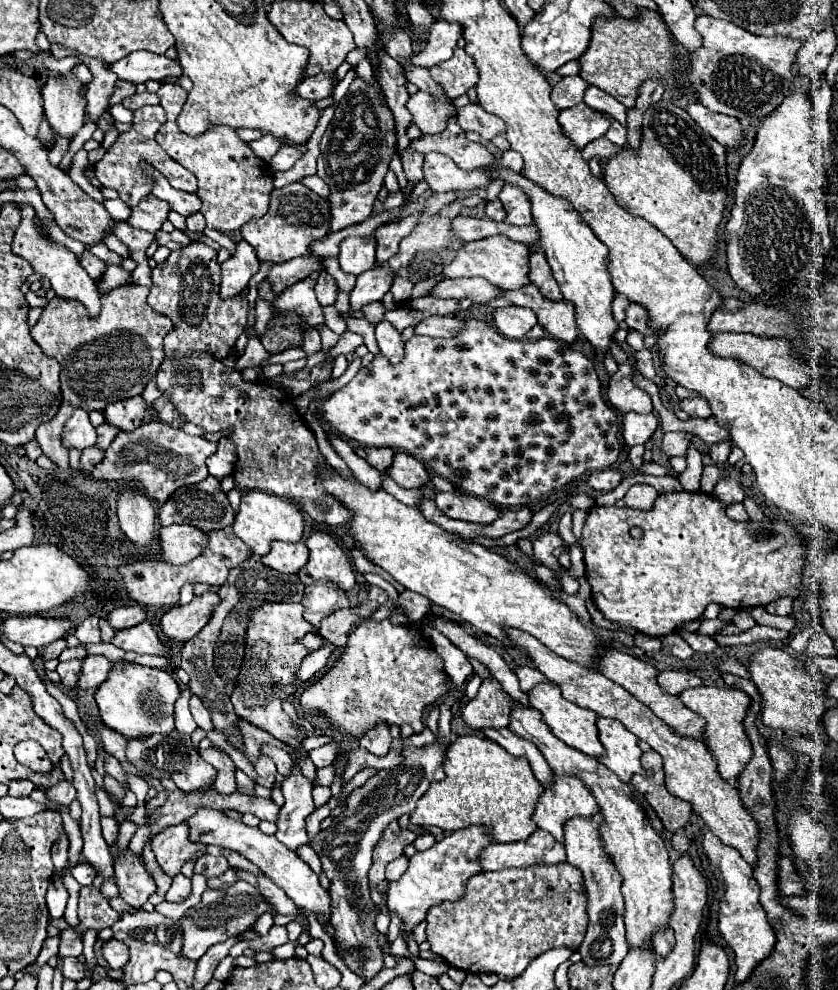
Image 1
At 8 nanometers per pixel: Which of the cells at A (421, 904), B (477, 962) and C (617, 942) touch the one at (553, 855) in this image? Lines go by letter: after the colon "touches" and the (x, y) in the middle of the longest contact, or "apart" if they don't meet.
A: touches (480, 855)
B: touches (526, 867)
C: touches (565, 851)

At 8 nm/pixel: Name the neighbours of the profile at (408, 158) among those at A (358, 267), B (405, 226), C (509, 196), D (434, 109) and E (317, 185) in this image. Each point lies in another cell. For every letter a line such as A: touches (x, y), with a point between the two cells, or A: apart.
A: apart
B: apart
C: apart
D: apart
E: apart

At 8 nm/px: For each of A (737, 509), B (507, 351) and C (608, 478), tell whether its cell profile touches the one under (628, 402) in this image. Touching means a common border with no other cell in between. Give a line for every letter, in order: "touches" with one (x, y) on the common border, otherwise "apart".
A: apart
B: touches (613, 408)
C: apart

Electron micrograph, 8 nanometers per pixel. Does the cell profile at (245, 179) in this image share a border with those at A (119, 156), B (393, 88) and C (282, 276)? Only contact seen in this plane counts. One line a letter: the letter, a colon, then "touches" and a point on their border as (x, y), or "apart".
A: touches (168, 154)
B: apart
C: apart

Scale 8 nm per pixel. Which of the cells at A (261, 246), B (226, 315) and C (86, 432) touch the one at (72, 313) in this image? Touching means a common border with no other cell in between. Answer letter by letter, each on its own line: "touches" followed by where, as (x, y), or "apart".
A: apart
B: touches (162, 314)
C: touches (64, 425)

